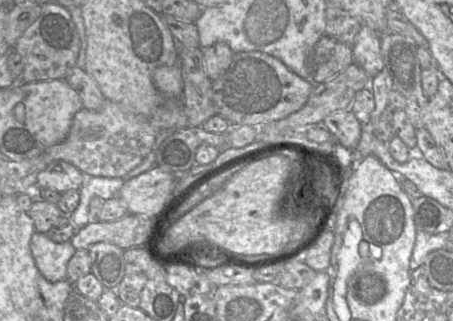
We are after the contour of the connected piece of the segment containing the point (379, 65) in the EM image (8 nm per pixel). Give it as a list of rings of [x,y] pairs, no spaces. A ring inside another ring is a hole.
[[[362,25],[352,44],[353,61],[373,78],[384,69],[380,53],[380,35]]]

